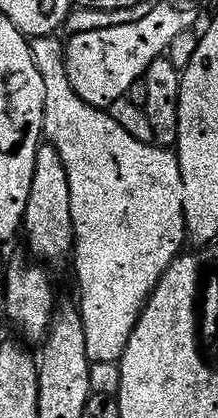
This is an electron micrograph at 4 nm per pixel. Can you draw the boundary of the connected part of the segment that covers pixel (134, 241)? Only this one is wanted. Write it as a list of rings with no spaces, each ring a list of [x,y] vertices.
[[[58,36],[36,37],[31,41],[33,59],[36,60],[37,67],[41,71],[41,76],[45,81],[45,111],[43,112],[43,132],[46,140],[57,147],[65,163],[65,171],[69,175],[69,208],[73,211],[73,231],[75,232],[75,247],[73,250],[73,262],[75,261],[75,277],[79,280],[79,301],[77,308],[83,314],[85,323],[85,339],[87,340],[87,354],[93,363],[99,361],[109,361],[115,363],[123,356],[127,350],[129,339],[139,322],[139,316],[147,306],[147,300],[151,297],[151,292],[157,287],[157,283],[166,275],[167,268],[175,262],[176,257],[184,252],[184,241],[186,239],[187,220],[185,219],[185,207],[183,206],[183,180],[181,179],[181,167],[178,156],[170,148],[160,148],[155,143],[148,143],[129,135],[117,119],[113,119],[106,108],[91,106],[81,99],[81,95],[73,89],[73,84],[66,74],[66,55],[64,53],[64,42]]]

